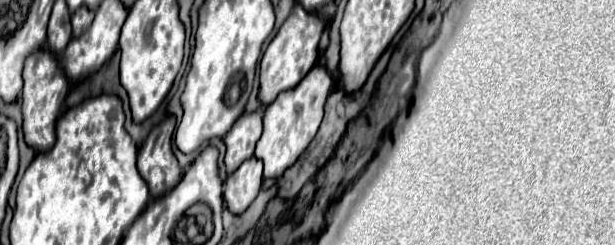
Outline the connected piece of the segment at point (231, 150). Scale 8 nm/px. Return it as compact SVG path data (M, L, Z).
M258 106L254 112L244 112L236 122L234 128L224 136L226 144L226 172L232 174L244 160L252 158L254 146L262 134L262 112L264 106Z

